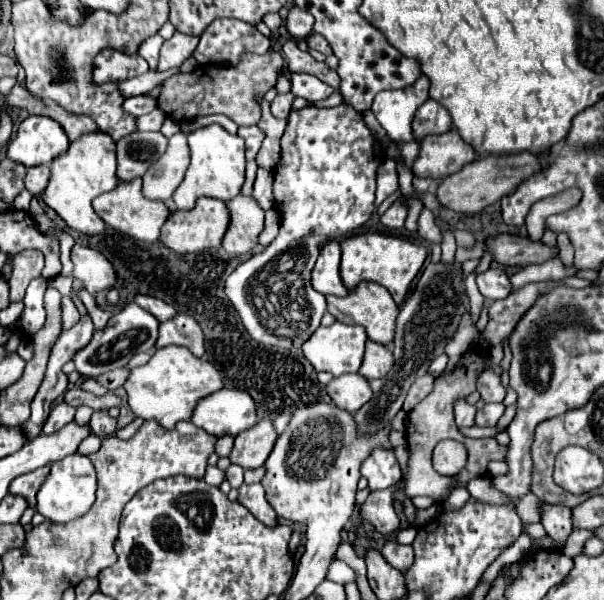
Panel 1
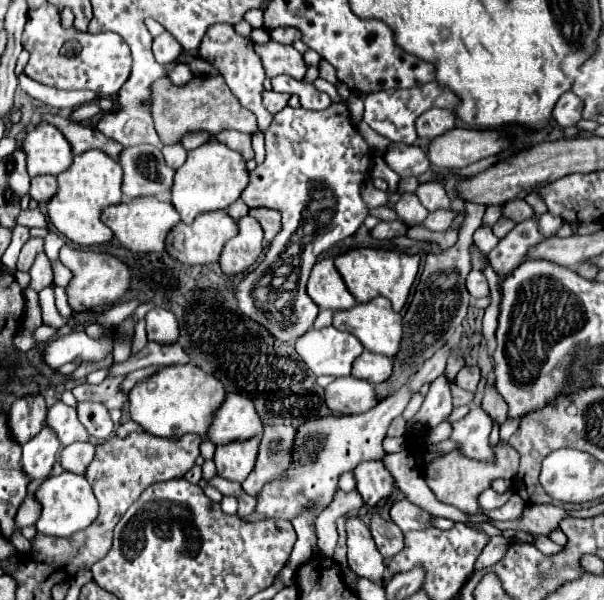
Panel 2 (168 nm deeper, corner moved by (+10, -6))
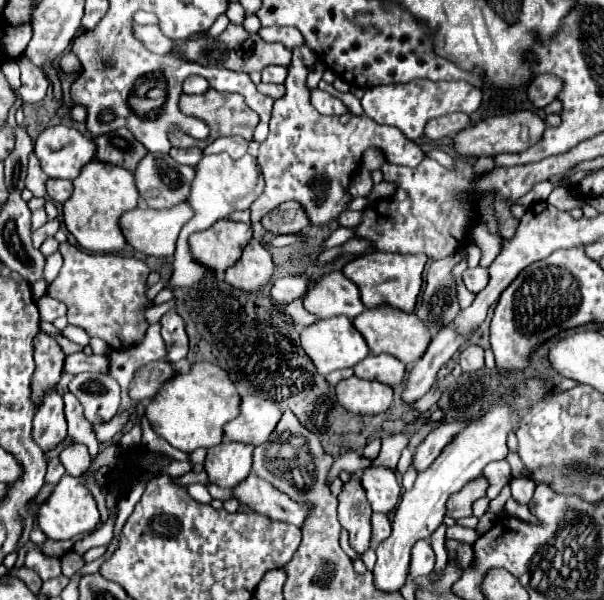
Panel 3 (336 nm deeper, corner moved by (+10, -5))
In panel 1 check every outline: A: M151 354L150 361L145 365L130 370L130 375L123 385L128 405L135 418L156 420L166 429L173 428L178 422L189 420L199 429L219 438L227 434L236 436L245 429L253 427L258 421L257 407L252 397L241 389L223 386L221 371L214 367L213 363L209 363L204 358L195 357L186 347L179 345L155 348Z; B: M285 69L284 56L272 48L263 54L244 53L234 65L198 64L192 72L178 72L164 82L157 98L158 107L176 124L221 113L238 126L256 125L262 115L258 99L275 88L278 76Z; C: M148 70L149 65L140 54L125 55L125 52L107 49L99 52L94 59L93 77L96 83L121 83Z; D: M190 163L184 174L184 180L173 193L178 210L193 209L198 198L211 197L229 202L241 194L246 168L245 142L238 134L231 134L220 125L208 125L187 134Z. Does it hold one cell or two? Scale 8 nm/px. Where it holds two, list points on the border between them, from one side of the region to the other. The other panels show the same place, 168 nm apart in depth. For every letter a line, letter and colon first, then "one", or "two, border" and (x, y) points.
A: two, border (223, 388), (219, 388), (203, 397), (192, 410), (189, 420)
B: one
C: one
D: one

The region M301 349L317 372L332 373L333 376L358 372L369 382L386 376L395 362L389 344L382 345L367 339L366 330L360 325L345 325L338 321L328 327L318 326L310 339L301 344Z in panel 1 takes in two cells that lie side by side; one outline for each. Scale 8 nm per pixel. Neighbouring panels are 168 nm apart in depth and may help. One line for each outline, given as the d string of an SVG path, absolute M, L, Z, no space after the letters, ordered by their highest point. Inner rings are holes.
M334 322L328 327L318 326L310 339L301 344L304 357L309 361L317 372L332 373L340 376L345 373L356 373L360 370L365 353L365 342L367 341L366 330L360 325L345 325Z
M367 339L363 363L358 373L362 375L362 378L366 378L370 382L370 380L386 376L394 366L394 362L393 351L389 344L382 345Z

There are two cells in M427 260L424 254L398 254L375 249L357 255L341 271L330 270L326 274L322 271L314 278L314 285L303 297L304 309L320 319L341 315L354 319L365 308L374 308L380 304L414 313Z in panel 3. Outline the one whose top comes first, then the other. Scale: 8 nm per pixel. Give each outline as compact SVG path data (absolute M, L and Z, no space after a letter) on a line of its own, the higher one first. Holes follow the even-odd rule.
M373 249L355 256L341 272L356 284L365 308L386 304L404 312L414 313L418 296L421 294L422 272L427 260L429 259L424 254L398 254Z
M340 270L320 272L303 297L303 305L308 313L320 319L341 315L354 319L365 309L356 284Z

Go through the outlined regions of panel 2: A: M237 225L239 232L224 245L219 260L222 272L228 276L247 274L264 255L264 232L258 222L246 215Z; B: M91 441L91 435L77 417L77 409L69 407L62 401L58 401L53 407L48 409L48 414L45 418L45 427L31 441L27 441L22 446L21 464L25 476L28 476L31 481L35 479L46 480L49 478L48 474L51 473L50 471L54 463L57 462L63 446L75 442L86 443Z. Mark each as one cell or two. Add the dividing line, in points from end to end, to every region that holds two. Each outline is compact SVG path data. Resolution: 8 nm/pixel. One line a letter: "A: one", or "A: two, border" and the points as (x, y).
A: one
B: two, border (45, 424), (52, 429), (63, 445)

